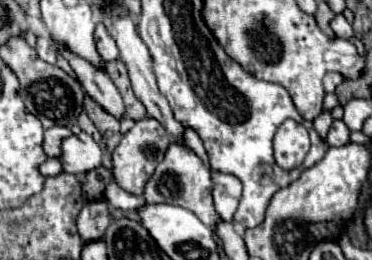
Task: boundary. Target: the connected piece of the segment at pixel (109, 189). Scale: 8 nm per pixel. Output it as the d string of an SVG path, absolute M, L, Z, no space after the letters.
M110 181L110 183L106 185L106 199L110 201L110 205L112 205L112 207L122 209L122 211L128 211L128 209L132 209L132 211L134 211L138 205L142 205L142 203L144 203L144 199L142 199L142 197L134 197L134 195L130 195L130 193L122 191L114 181Z

